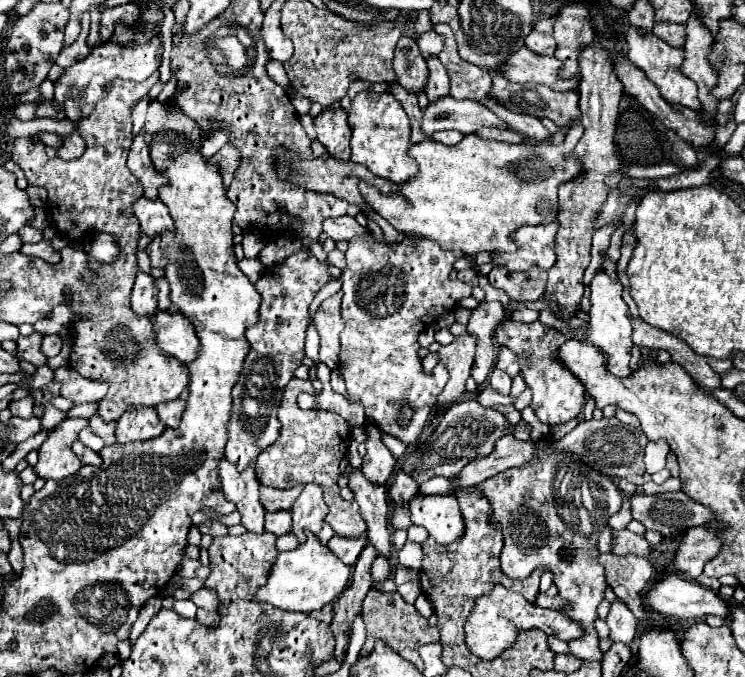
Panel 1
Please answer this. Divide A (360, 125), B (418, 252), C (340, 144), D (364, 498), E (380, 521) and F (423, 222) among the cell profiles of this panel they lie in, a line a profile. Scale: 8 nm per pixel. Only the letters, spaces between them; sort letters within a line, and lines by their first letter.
A
B
C
D E
F

